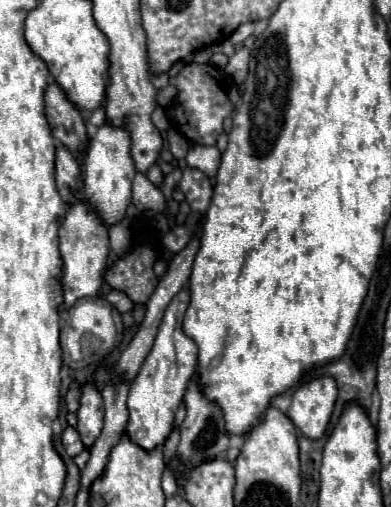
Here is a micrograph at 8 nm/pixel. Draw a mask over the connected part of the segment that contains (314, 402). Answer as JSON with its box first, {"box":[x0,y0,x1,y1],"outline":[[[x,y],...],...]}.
{"box":[287,376,337,438],"outline":[[[317,376],[303,382],[291,398],[287,416],[307,438],[321,438],[327,430],[337,400],[337,384],[331,376]]]}

